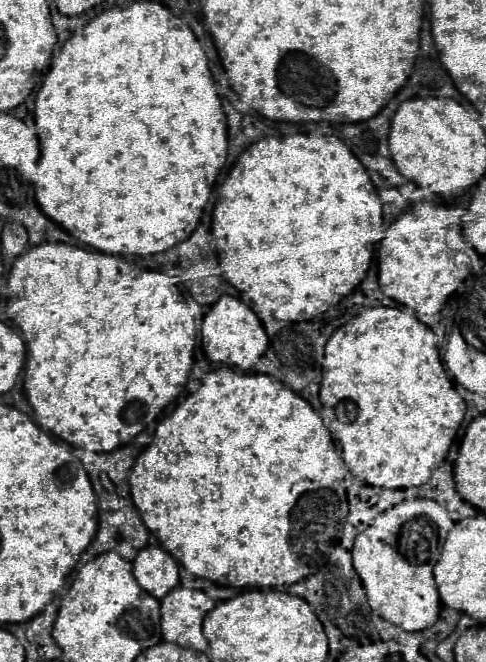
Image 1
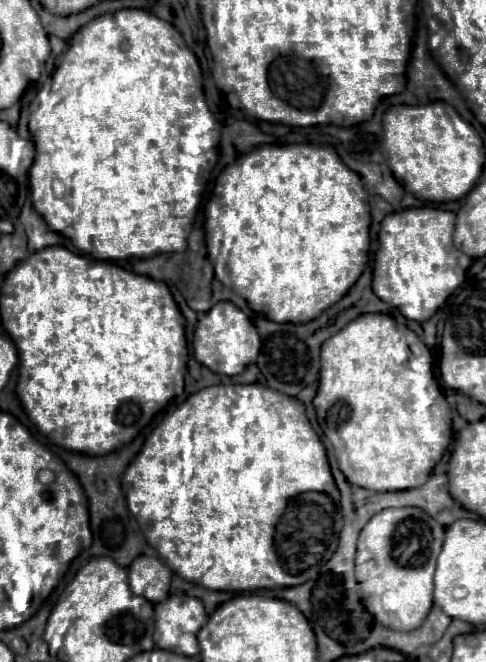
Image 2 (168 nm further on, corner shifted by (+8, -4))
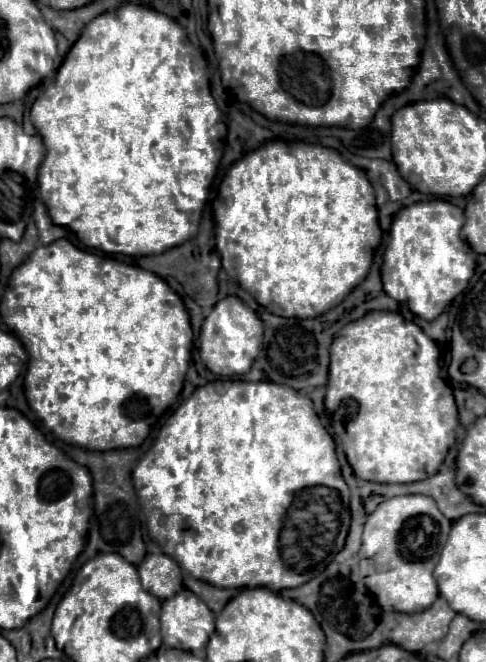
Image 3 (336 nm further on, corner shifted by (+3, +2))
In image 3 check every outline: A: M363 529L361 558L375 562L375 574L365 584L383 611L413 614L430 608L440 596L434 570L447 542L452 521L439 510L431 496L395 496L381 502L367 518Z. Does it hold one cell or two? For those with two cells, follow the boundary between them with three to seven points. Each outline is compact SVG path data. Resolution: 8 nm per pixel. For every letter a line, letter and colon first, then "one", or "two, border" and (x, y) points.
A: one

